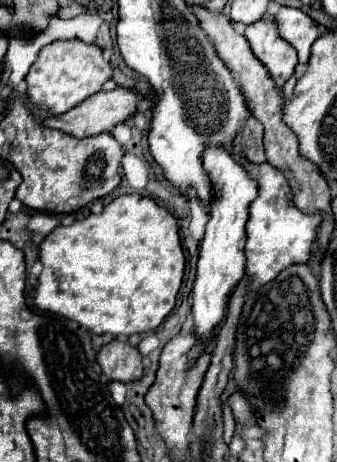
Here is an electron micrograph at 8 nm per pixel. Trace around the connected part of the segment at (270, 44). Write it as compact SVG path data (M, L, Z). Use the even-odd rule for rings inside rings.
M273 17L259 19L245 29L245 37L257 55L257 59L267 67L277 87L293 75L297 65L297 51L277 33L277 21Z

